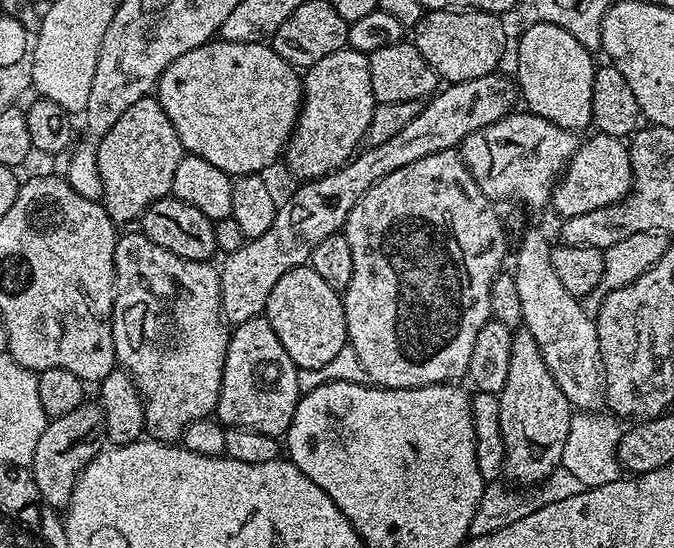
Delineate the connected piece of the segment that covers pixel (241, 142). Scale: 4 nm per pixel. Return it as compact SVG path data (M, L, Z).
M213 38L208 43L174 58L160 75L160 83L154 89L166 118L174 122L178 138L185 153L206 158L210 166L237 176L263 173L276 159L285 155L288 139L296 129L302 103L302 76L272 49L271 43L230 42Z

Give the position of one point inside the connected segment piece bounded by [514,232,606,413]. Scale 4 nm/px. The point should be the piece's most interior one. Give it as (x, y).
(568, 338)

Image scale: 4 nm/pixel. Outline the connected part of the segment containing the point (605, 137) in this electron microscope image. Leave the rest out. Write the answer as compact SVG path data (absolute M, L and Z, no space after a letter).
M596 132L588 141L581 143L576 153L564 165L555 188L552 190L550 208L560 218L590 214L602 206L616 204L632 191L632 167L628 144L621 137Z

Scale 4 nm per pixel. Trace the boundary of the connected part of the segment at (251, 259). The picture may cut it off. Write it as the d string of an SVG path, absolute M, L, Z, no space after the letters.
M494 71L482 78L470 78L470 82L441 87L420 112L394 134L394 138L382 142L382 146L365 147L341 168L335 168L317 180L301 183L301 188L277 207L274 222L266 234L248 240L242 250L234 250L223 257L224 265L219 265L218 271L220 306L225 321L235 326L261 315L268 307L270 290L274 290L278 278L307 265L314 246L318 246L322 238L337 235L362 194L386 178L386 174L394 174L394 170L410 166L410 162L418 162L418 158L427 158L429 154L459 149L466 134L474 134L474 130L482 130L482 126L490 126L490 122L498 122L509 115L517 107L518 88L509 77L508 81L500 75L499 71Z

